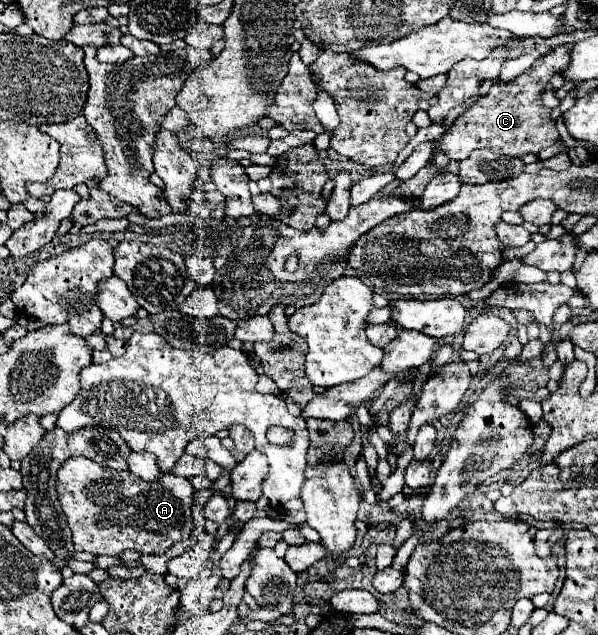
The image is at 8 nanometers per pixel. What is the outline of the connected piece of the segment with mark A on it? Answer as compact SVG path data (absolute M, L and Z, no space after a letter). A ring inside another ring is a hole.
M70 457L58 473L58 497L62 501L62 511L68 517L72 529L72 541L76 551L86 551L92 555L122 555L128 549L160 555L166 553L174 543L188 539L194 529L192 519L192 483L174 473L162 473L160 481L148 483L134 473L102 467L86 457Z

